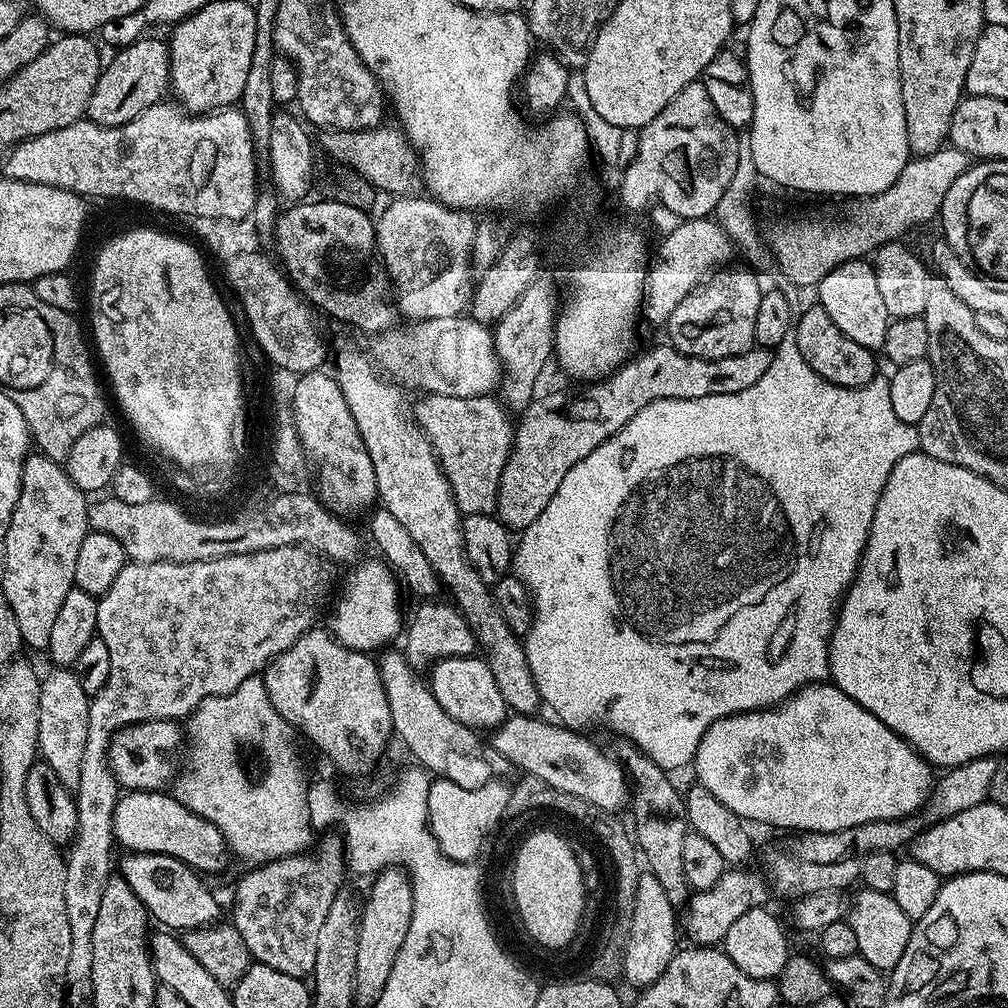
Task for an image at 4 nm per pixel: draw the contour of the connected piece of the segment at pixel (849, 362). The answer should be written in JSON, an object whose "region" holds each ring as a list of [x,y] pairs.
{"region":[[[819,306],[808,308],[804,313],[799,313],[794,324],[794,335],[798,350],[802,350],[802,358],[819,374],[826,378],[826,382],[836,384],[840,388],[865,388],[870,381],[877,379],[876,356],[871,348],[858,346],[854,338],[846,338],[834,322],[830,322],[830,314]]]}

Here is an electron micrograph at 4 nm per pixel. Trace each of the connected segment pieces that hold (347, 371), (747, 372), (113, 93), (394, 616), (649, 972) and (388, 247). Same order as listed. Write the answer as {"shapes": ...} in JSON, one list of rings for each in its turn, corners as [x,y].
{"shapes":[[[[344,348],[336,356],[334,375],[362,434],[366,454],[370,454],[370,462],[374,462],[379,503],[402,522],[410,538],[418,542],[422,554],[426,554],[426,562],[434,566],[446,592],[448,588],[451,603],[468,620],[468,628],[474,634],[482,658],[490,666],[490,674],[494,674],[494,682],[498,682],[498,690],[509,709],[521,716],[539,713],[539,708],[542,708],[540,691],[534,682],[534,674],[530,674],[521,637],[516,636],[506,618],[502,618],[495,591],[480,577],[478,570],[474,570],[466,554],[462,514],[452,496],[450,482],[440,469],[436,451],[412,419],[412,408],[406,402],[405,391],[378,374],[373,359],[356,348]]],[[[663,342],[657,348],[644,352],[641,356],[629,358],[625,364],[620,365],[611,376],[599,381],[589,383],[576,400],[571,400],[564,392],[552,392],[549,396],[537,395],[532,403],[519,413],[518,423],[515,425],[512,436],[512,449],[506,458],[506,466],[502,470],[502,482],[498,482],[496,495],[495,517],[509,530],[523,530],[550,506],[550,498],[558,494],[558,486],[562,486],[562,478],[586,458],[586,454],[594,454],[602,442],[606,442],[614,434],[618,434],[646,406],[659,400],[689,400],[690,398],[706,398],[714,394],[738,394],[742,390],[754,386],[762,374],[770,366],[773,353],[767,348],[753,346],[749,352],[743,352],[730,358],[717,360],[703,360],[697,356],[687,356],[672,347],[671,343]]],[[[162,39],[135,40],[127,48],[119,49],[112,65],[105,67],[94,86],[94,94],[88,103],[87,119],[102,126],[122,126],[130,118],[138,118],[142,110],[161,103],[170,88],[170,58],[168,45]]],[[[361,559],[351,569],[353,572],[345,578],[340,593],[338,593],[339,588],[335,593],[334,603],[331,605],[332,617],[328,620],[329,625],[327,624],[339,644],[369,654],[375,653],[375,648],[383,649],[388,646],[383,646],[383,644],[390,643],[396,635],[399,637],[402,632],[402,620],[400,624],[401,585],[398,583],[396,573],[384,563],[383,559],[375,559]]],[[[641,871],[638,890],[634,894],[634,914],[628,920],[628,934],[622,944],[623,983],[633,984],[636,990],[643,990],[659,978],[662,970],[670,966],[670,958],[674,958],[678,950],[676,928],[678,932],[678,912],[670,898],[666,898],[666,890],[662,890],[652,872]]],[[[424,194],[415,196],[397,195],[384,208],[384,213],[375,217],[376,251],[392,282],[394,303],[401,317],[409,316],[409,321],[419,322],[430,318],[454,318],[469,311],[474,291],[474,267],[472,247],[477,217],[471,211],[449,208],[438,200]]]]}

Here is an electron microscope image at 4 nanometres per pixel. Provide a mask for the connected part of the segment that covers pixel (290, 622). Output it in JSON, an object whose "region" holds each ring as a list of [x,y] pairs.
{"region":[[[300,545],[282,546],[271,548],[261,552],[236,552],[232,556],[215,556],[212,560],[191,560],[190,562],[150,562],[149,564],[138,564],[135,562],[125,563],[122,570],[118,570],[118,578],[114,578],[114,586],[106,590],[98,600],[98,622],[96,631],[98,639],[106,642],[106,650],[110,650],[110,676],[106,678],[106,684],[98,694],[88,701],[90,718],[88,719],[88,733],[86,734],[86,750],[82,752],[82,778],[74,789],[76,800],[76,834],[66,852],[66,919],[70,921],[70,962],[66,962],[66,1000],[69,1005],[80,1004],[89,999],[92,987],[92,967],[94,966],[94,922],[98,918],[98,906],[102,903],[102,890],[106,888],[106,882],[114,875],[114,860],[112,864],[112,848],[114,849],[114,837],[112,835],[112,823],[114,822],[114,806],[119,802],[122,789],[116,783],[114,774],[108,765],[108,743],[112,741],[112,735],[131,724],[141,724],[147,720],[174,720],[189,716],[206,698],[230,694],[230,690],[238,690],[246,678],[263,673],[268,663],[278,654],[282,654],[302,634],[313,631],[316,619],[320,611],[325,608],[330,600],[332,588],[332,572],[329,561],[323,556],[315,553],[310,548],[301,548]]]}

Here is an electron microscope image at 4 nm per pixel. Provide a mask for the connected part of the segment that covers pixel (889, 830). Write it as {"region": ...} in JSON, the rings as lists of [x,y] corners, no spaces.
{"region":[[[983,756],[949,768],[944,776],[935,781],[932,791],[922,809],[922,815],[905,816],[903,820],[883,820],[866,822],[837,832],[806,832],[791,837],[785,848],[772,848],[764,856],[764,868],[768,871],[768,880],[784,896],[802,897],[814,894],[814,890],[845,890],[860,880],[860,861],[862,854],[870,852],[896,852],[900,847],[911,845],[912,839],[925,825],[937,824],[962,814],[962,810],[971,810],[985,803],[990,797],[990,784],[994,782],[997,761]]]}

